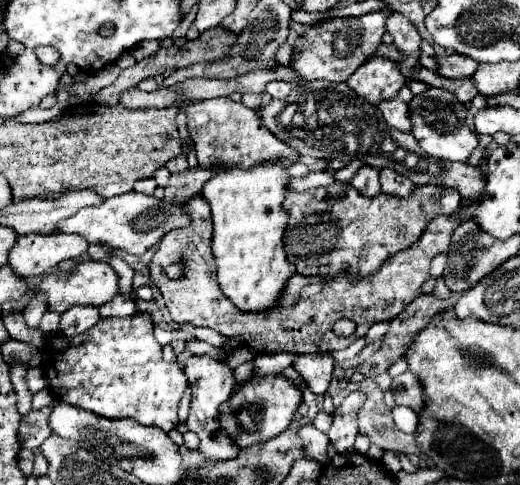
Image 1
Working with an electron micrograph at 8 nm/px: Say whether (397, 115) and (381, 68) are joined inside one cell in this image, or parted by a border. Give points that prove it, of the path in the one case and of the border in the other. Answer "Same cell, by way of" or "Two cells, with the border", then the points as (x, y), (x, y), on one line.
Two cells, with the border (377, 105), (380, 102), (382, 102), (382, 100), (396, 97), (396, 94), (405, 85), (407, 85)

